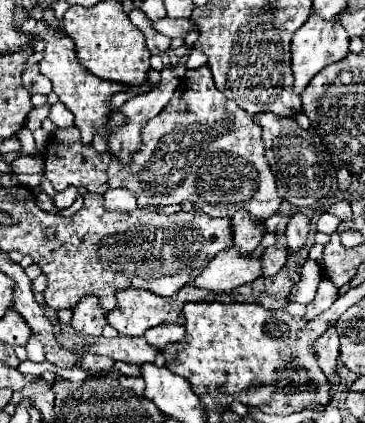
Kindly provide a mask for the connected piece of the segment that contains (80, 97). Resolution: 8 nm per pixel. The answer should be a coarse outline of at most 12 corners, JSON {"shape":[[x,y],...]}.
{"shape":[[43,20],[21,30],[45,42],[41,74],[75,114],[81,142],[109,132],[111,96],[127,88],[79,66],[75,44]]}

